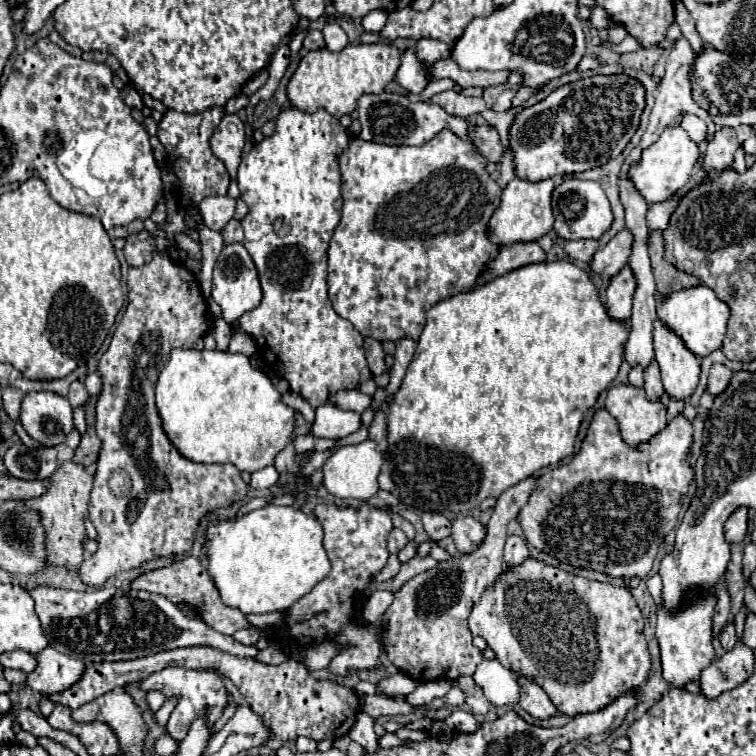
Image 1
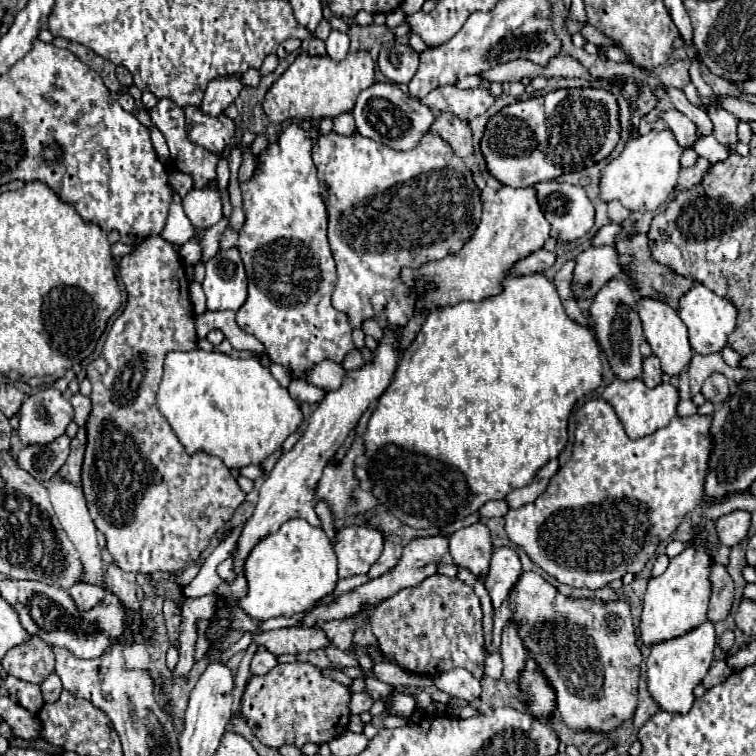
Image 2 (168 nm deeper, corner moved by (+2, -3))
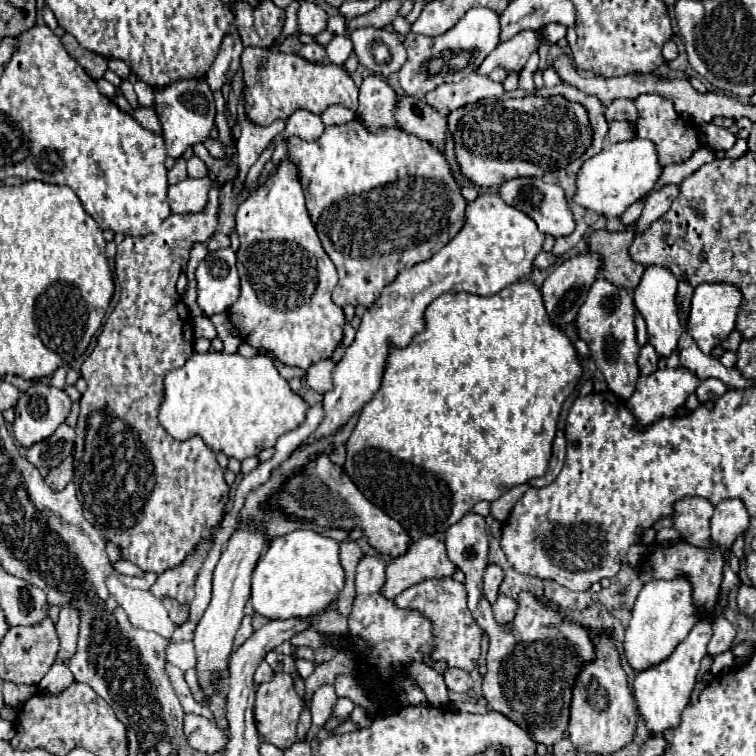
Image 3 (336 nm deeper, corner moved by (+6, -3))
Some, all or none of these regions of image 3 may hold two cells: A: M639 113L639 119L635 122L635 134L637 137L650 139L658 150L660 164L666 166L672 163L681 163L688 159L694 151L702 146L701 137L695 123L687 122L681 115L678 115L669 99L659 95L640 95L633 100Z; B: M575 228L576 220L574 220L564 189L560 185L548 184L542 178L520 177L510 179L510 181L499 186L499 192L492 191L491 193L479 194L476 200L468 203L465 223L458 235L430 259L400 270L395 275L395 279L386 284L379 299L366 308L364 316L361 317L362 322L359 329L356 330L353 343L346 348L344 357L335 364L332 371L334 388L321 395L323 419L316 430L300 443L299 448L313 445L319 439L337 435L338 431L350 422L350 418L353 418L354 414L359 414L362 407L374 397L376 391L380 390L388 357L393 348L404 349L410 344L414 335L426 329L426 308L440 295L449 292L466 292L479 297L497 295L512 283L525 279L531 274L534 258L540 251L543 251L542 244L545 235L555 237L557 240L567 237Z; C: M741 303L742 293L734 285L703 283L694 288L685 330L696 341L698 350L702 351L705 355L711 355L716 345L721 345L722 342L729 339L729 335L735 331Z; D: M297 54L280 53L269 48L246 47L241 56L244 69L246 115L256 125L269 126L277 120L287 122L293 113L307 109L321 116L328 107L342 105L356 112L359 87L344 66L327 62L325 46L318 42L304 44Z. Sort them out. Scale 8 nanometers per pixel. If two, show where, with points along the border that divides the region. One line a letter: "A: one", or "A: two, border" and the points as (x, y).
A: one
B: two, border (499, 192), (498, 194), (505, 202), (523, 210), (545, 234)
C: one
D: two, border (297, 54), (314, 62), (326, 62)

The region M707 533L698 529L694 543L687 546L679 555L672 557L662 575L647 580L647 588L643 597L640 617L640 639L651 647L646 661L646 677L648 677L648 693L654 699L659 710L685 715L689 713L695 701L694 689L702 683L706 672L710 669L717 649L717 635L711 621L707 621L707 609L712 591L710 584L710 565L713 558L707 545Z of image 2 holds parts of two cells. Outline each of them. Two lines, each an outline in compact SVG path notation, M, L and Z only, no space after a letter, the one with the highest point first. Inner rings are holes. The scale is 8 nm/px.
M698 529L694 543L672 557L662 575L647 580L640 617L640 639L648 647L686 635L707 620L707 609L712 591L710 565L713 558L707 545L707 533Z
M711 621L702 623L686 635L675 637L651 647L646 661L646 677L648 677L648 693L654 699L659 710L685 715L689 713L695 701L694 689L702 683L706 672L710 669L717 649L717 635Z

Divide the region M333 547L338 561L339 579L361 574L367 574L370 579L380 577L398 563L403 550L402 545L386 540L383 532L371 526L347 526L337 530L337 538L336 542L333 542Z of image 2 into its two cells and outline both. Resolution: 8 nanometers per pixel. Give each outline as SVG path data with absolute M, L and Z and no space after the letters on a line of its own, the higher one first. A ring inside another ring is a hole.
M347 526L337 530L336 542L333 542L337 556L337 573L339 579L352 577L352 575L368 574L371 565L379 559L386 535L371 526Z
M385 540L382 553L380 554L379 559L371 565L367 577L374 579L375 577L380 577L382 574L386 574L386 571L392 569L392 567L398 563L398 560L402 555L402 550L402 545L394 543L394 541Z

